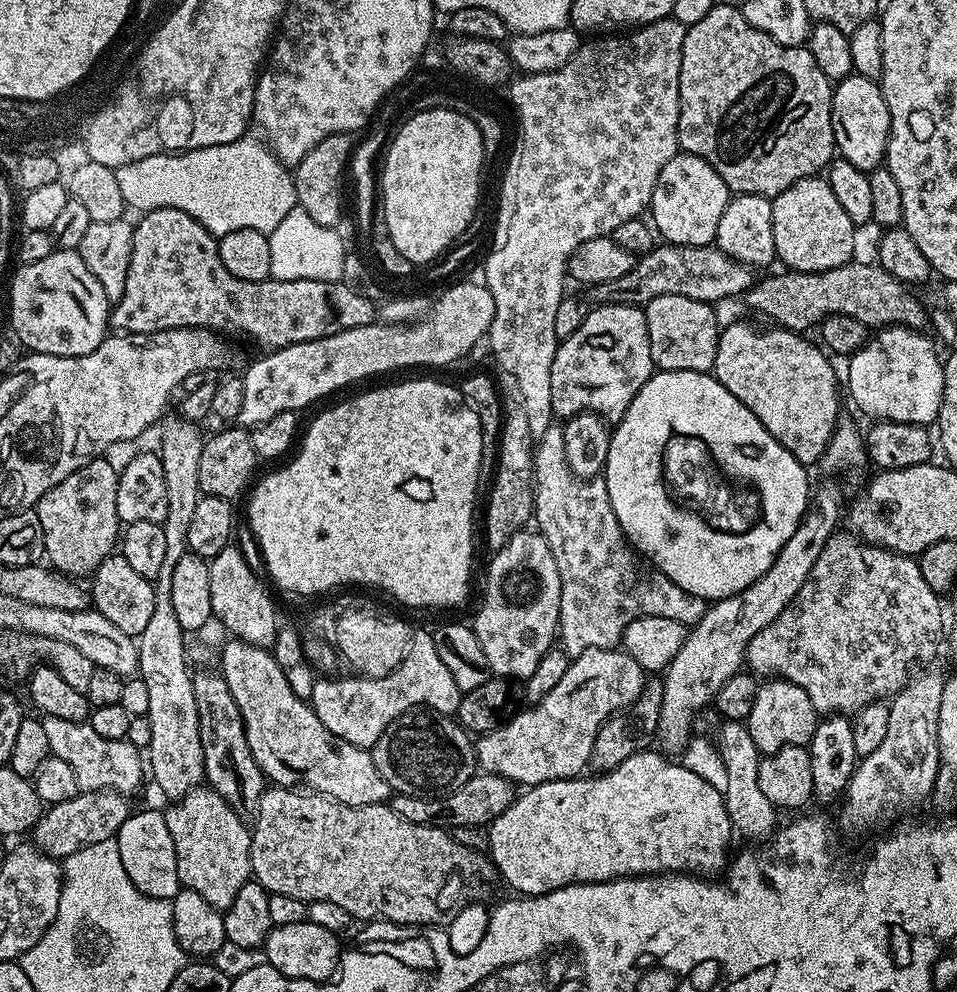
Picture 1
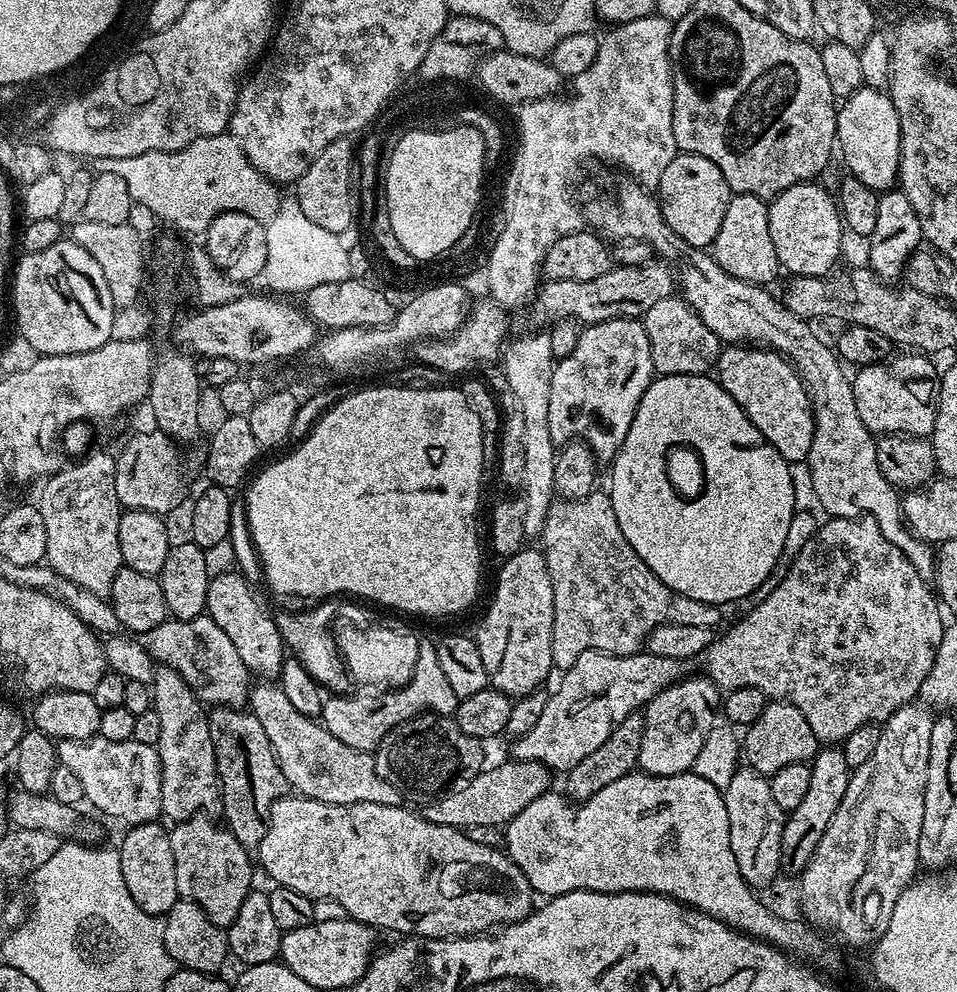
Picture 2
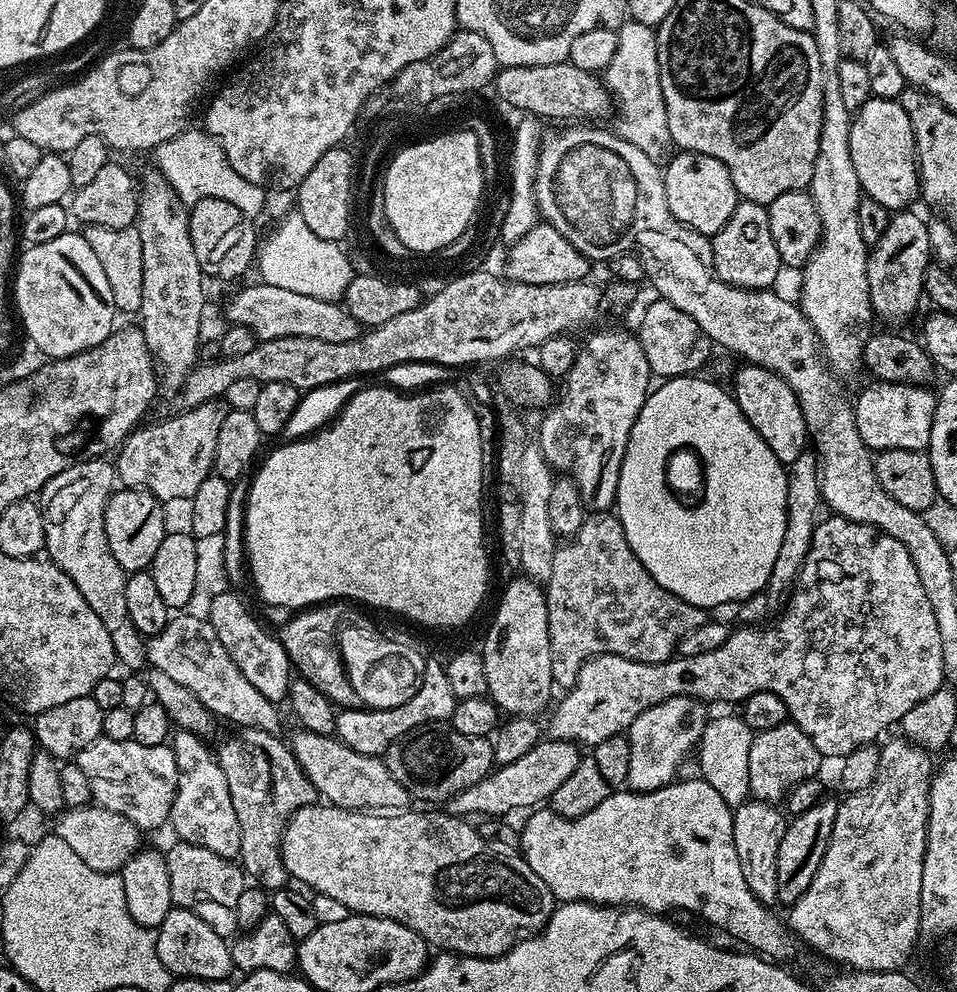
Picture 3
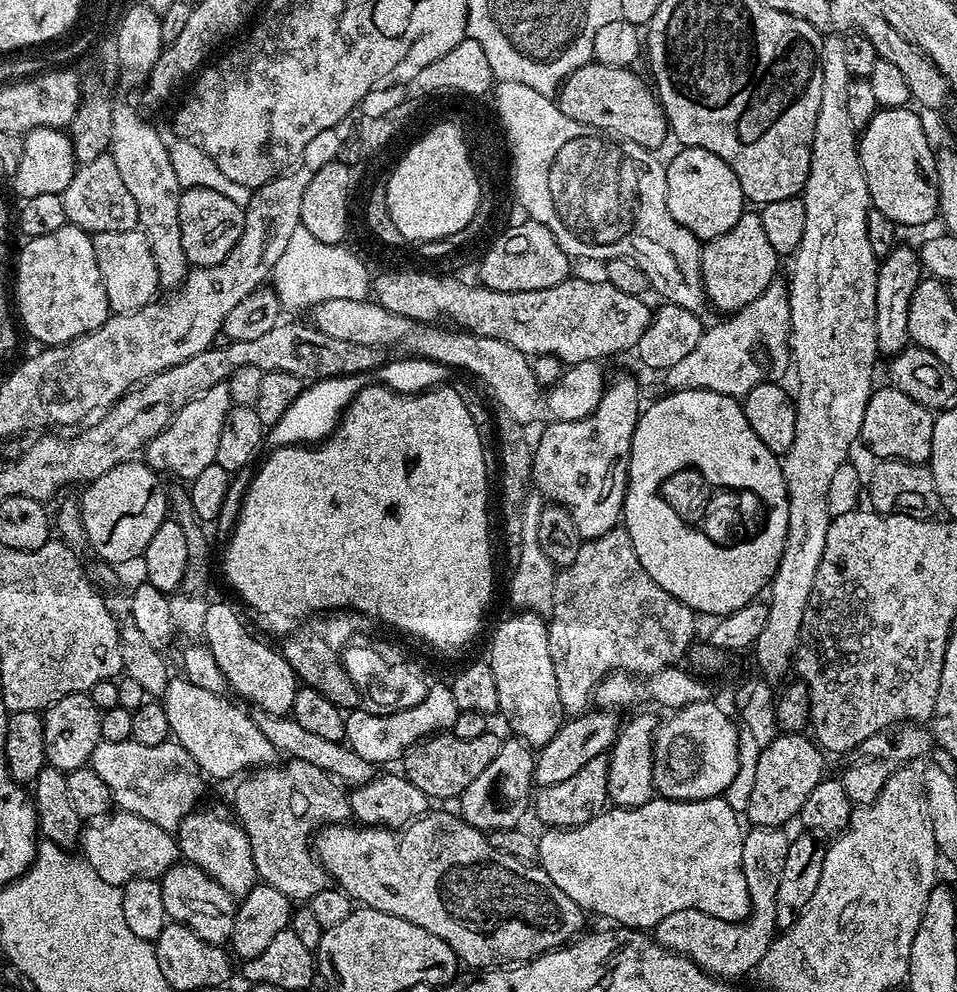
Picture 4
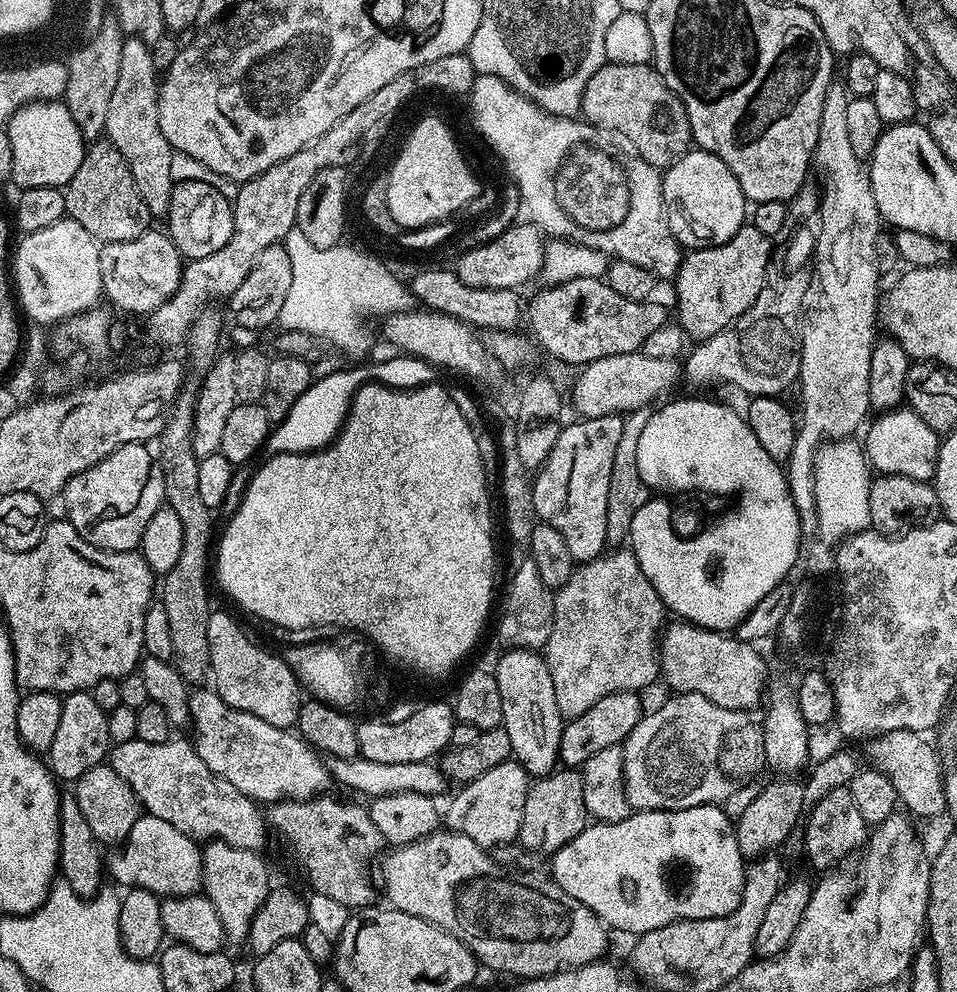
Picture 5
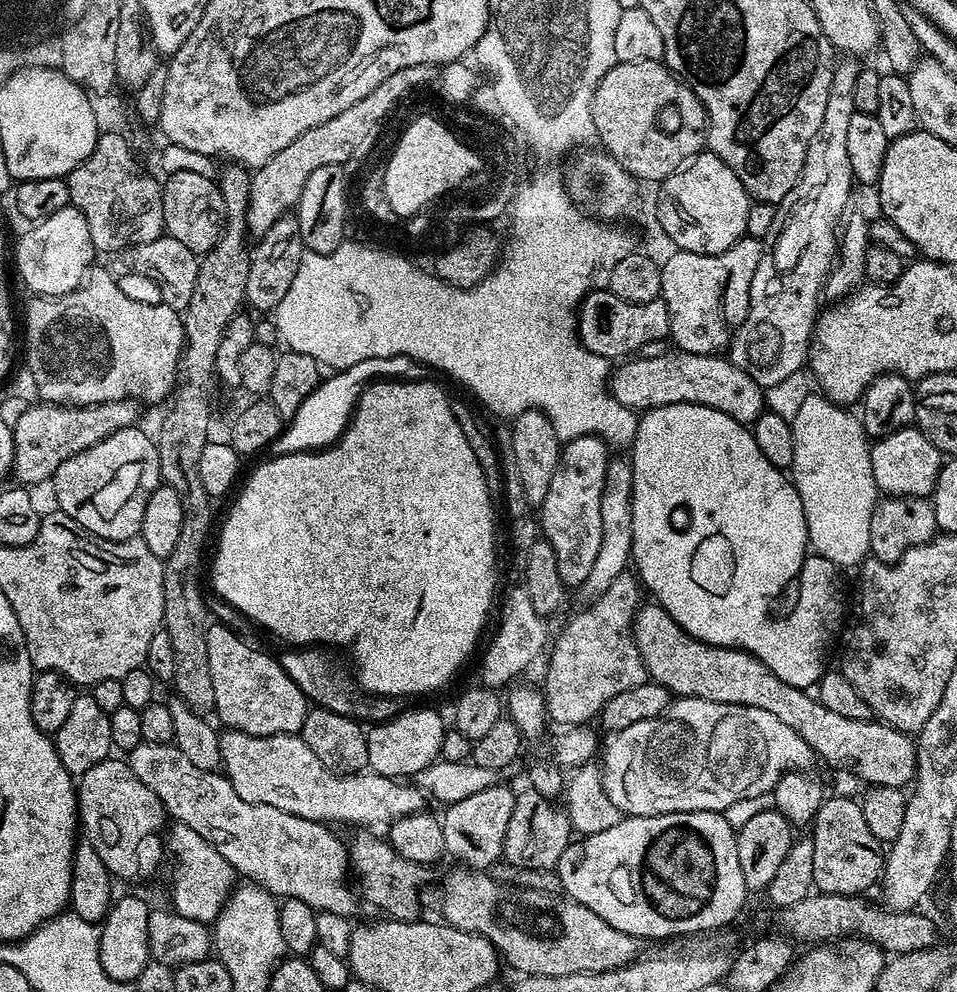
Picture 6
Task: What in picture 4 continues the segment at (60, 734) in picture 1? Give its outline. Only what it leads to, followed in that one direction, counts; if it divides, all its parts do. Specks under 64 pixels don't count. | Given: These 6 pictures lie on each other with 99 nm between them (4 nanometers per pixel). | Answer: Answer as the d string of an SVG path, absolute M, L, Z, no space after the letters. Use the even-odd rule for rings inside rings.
M132 739L126 742L106 742L100 741L100 745L94 750L90 767L106 782L106 786L112 794L112 803L119 811L133 812L146 822L154 822L154 826L162 826L162 830L175 833L180 827L182 818L195 812L200 800L204 796L204 782L206 776L194 762L194 758L187 751L175 742L159 744L158 746L142 746Z

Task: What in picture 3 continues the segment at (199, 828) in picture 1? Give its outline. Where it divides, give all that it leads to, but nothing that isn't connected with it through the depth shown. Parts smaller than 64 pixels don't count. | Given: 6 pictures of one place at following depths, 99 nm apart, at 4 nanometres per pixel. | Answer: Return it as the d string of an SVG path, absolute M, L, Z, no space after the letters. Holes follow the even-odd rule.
M176 842L173 845L173 848L167 849L166 852L166 870L170 870L170 894L172 895L173 905L198 914L198 918L202 918L202 922L206 922L206 926L213 928L219 936L225 938L235 937L239 929L238 898L241 897L246 887L244 869L240 867L236 860L222 858L218 854L214 854L214 850L206 850L206 846L185 844L183 842Z

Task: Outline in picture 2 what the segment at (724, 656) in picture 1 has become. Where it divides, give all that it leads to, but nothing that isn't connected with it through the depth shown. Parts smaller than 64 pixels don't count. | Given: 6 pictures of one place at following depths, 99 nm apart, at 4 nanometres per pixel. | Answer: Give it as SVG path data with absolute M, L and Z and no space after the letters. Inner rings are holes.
M685 675L684 679L662 690L643 709L642 750L638 750L638 768L650 776L673 776L696 767L702 742L718 724L722 692L707 675Z

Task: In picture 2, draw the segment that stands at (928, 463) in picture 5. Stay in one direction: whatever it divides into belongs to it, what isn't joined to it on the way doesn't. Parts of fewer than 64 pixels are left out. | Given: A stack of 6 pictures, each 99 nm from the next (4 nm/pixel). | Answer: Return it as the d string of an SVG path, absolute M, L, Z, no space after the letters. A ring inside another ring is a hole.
M899 354L893 355L882 364L866 364L859 369L857 376L851 377L854 398L858 406L858 415L862 422L874 434L887 434L900 432L904 436L931 437L934 422L938 418L938 402L940 401L941 373L931 364L929 357L924 354Z

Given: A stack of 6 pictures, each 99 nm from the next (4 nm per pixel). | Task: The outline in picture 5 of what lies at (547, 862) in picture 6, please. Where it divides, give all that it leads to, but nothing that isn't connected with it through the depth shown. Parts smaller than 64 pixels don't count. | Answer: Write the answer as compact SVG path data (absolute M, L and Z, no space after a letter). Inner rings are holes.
M565 767L529 783L518 837L518 843L525 852L551 854L582 834L582 830L590 823L586 798L582 798L583 785L583 775L575 768Z

